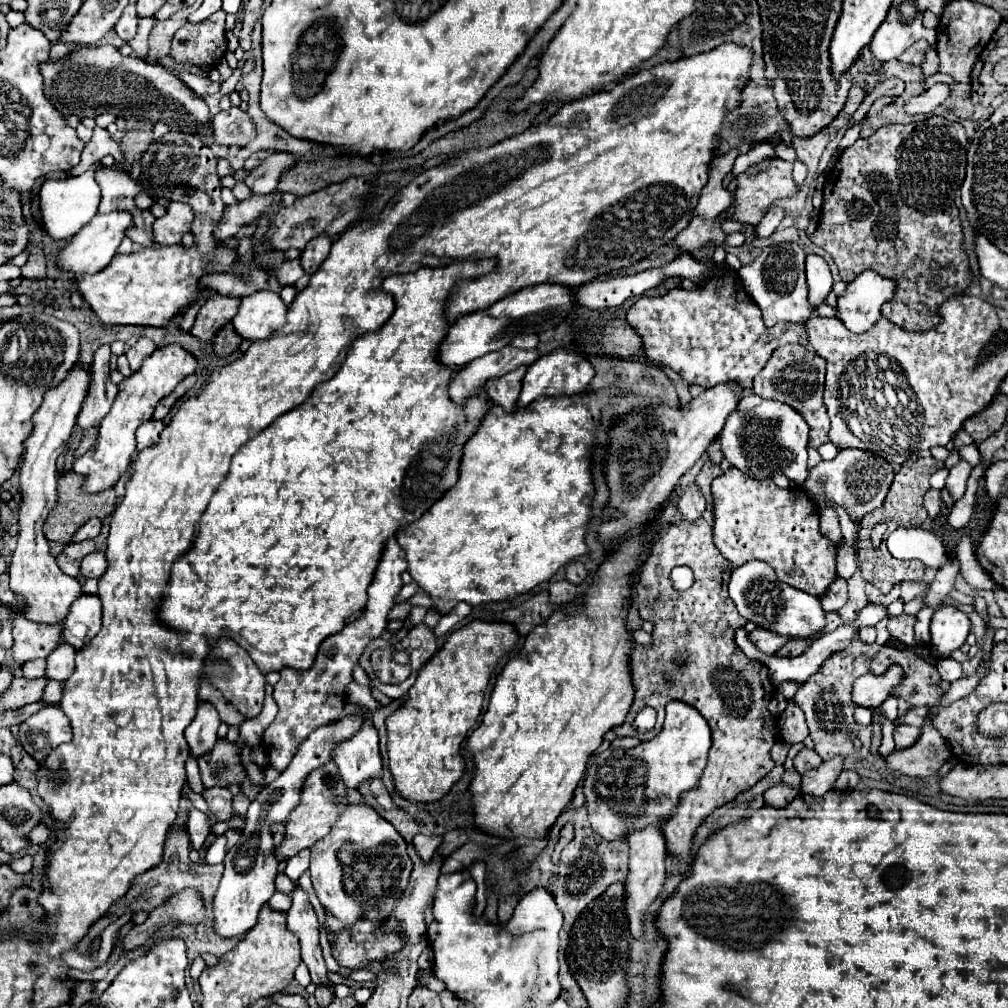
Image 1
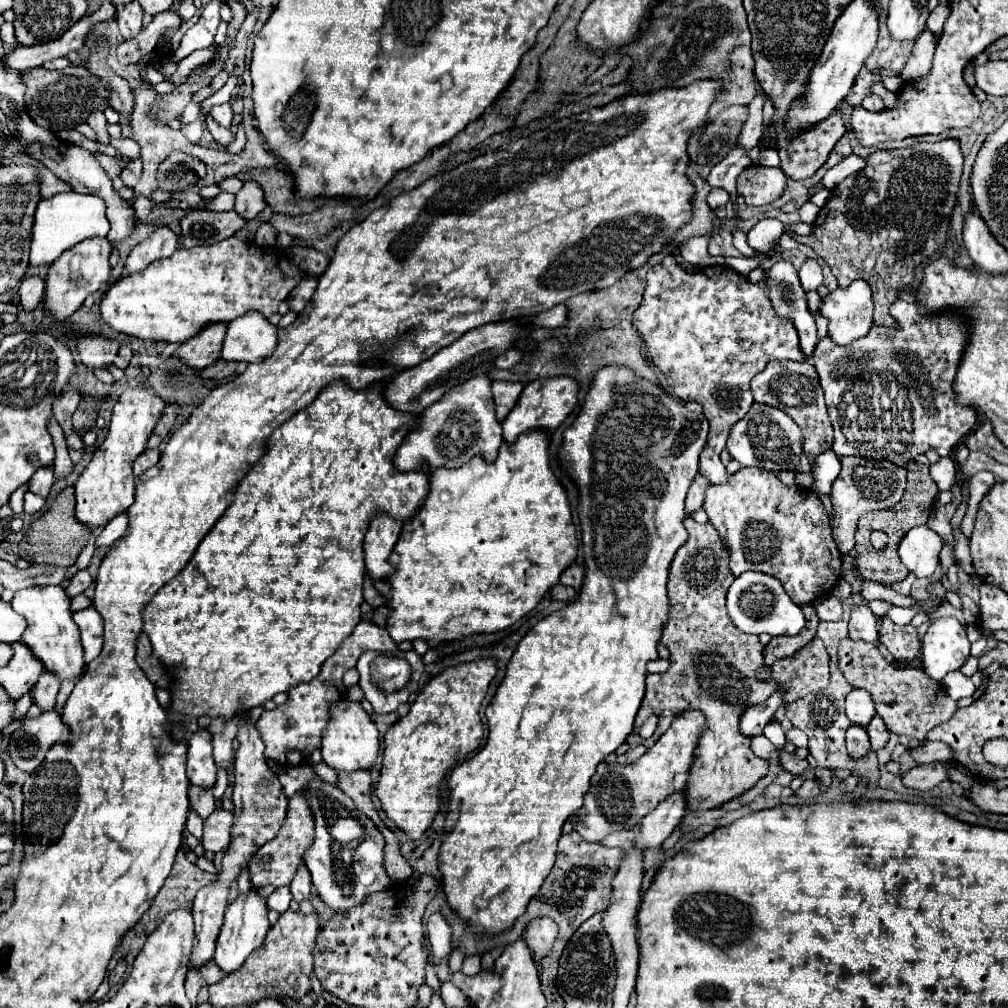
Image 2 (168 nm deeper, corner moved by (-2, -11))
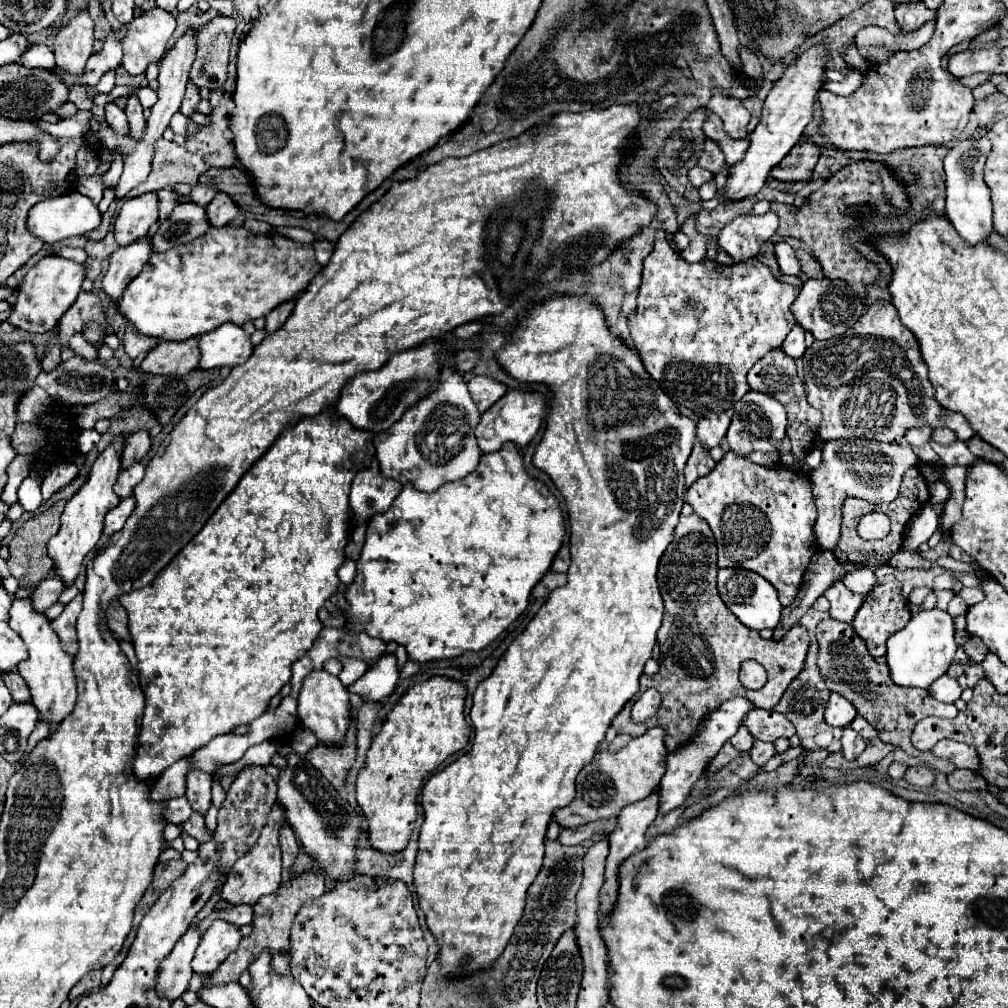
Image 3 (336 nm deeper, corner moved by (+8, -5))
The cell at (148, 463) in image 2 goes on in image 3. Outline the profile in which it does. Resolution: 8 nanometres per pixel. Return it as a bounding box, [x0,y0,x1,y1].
[115,461,145,497]

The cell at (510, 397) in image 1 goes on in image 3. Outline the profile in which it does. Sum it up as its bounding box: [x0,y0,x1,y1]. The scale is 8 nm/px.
[469,375,507,413]

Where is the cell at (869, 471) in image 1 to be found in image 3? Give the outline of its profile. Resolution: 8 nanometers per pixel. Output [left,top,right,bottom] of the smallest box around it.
[809,441,919,549]

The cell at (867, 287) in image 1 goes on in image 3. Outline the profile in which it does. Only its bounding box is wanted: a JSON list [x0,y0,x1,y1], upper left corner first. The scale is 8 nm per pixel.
[791,277,863,339]

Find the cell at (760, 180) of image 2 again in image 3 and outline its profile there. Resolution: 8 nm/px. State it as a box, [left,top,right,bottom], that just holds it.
[699,139,727,175]

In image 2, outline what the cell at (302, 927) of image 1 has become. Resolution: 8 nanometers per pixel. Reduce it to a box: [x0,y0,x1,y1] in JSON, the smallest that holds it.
[291,863,311,903]

